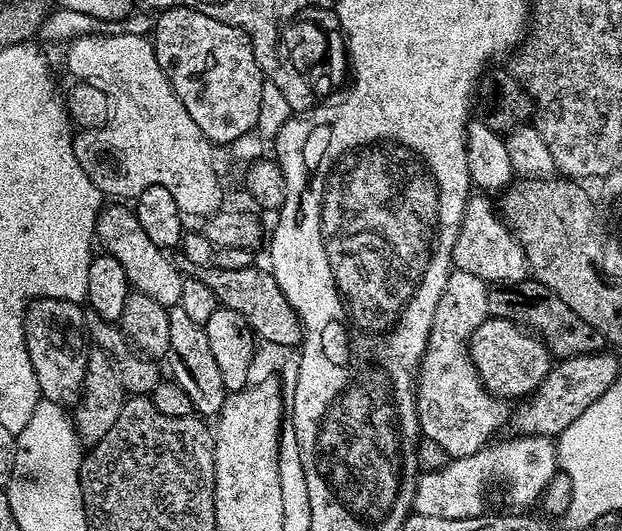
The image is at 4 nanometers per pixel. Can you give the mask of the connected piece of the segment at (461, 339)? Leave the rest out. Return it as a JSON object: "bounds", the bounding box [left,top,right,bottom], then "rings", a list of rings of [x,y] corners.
{"bounds":[416,270,510,458],"rings":[[[453,270],[438,302],[428,348],[424,351],[416,378],[416,409],[421,437],[438,442],[452,458],[469,456],[488,447],[497,435],[495,432],[510,420],[510,408],[504,405],[507,403],[486,390],[468,352],[468,342],[474,330],[490,319],[488,289],[489,285],[482,278]]]}

